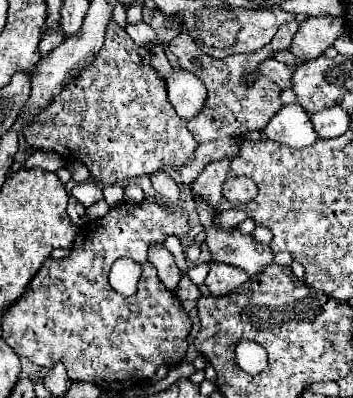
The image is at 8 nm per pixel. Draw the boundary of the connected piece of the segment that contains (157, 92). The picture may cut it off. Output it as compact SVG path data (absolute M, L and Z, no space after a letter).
M113 20L105 44L77 78L73 78L35 120L23 128L25 140L65 160L83 162L95 180L117 184L125 178L153 174L161 166L183 166L197 144L187 124L167 100L165 80L149 64L149 50L137 46Z

